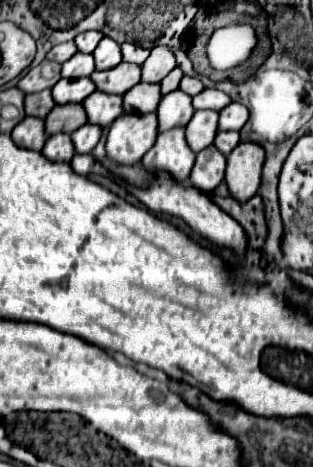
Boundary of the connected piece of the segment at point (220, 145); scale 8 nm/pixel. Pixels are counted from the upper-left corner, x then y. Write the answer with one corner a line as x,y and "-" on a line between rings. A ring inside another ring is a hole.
217,132
213,144
217,150
221,150
221,154
227,156
239,144
239,132

